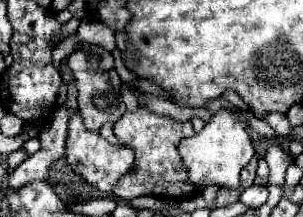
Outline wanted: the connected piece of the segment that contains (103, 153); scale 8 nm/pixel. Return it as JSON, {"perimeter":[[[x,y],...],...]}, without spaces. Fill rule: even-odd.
{"perimeter":[[[79,110],[73,112],[71,118],[69,118],[65,156],[67,156],[67,164],[75,170],[75,174],[79,174],[81,178],[85,178],[95,188],[105,190],[109,195],[112,194],[113,186],[119,182],[119,178],[131,170],[133,160],[135,160],[135,152],[129,146],[113,146],[105,138],[101,138],[99,132],[87,130],[85,124],[83,124],[83,118],[79,114]]]}

